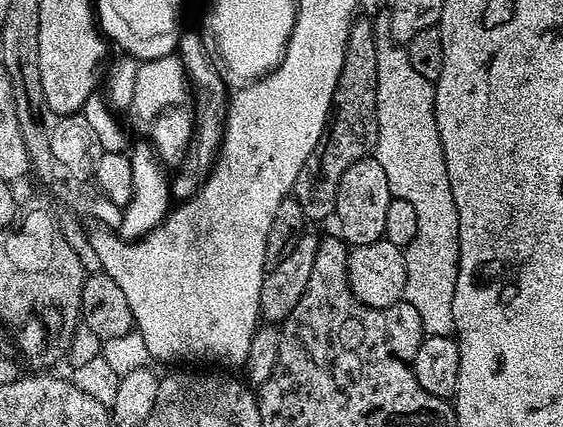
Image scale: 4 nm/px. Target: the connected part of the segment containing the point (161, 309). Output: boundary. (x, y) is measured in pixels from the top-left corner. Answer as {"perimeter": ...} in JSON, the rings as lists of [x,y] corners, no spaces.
{"perimeter":[[[290,44],[290,56],[272,74],[260,78],[256,86],[237,89],[229,97],[226,104],[226,125],[222,135],[222,148],[218,152],[218,159],[210,171],[208,182],[190,200],[183,200],[169,213],[162,224],[153,232],[148,233],[141,240],[122,240],[117,234],[111,236],[89,237],[92,249],[96,250],[100,258],[102,271],[128,298],[128,306],[132,306],[134,328],[148,342],[148,354],[155,360],[219,360],[222,364],[245,365],[248,358],[248,346],[252,342],[252,334],[260,327],[260,286],[268,271],[266,259],[266,243],[268,242],[268,229],[272,226],[272,218],[280,202],[284,202],[294,191],[296,174],[304,167],[304,162],[316,150],[322,140],[330,119],[330,110],[334,102],[336,82],[340,78],[340,66],[344,66],[344,46],[342,44]]]}

